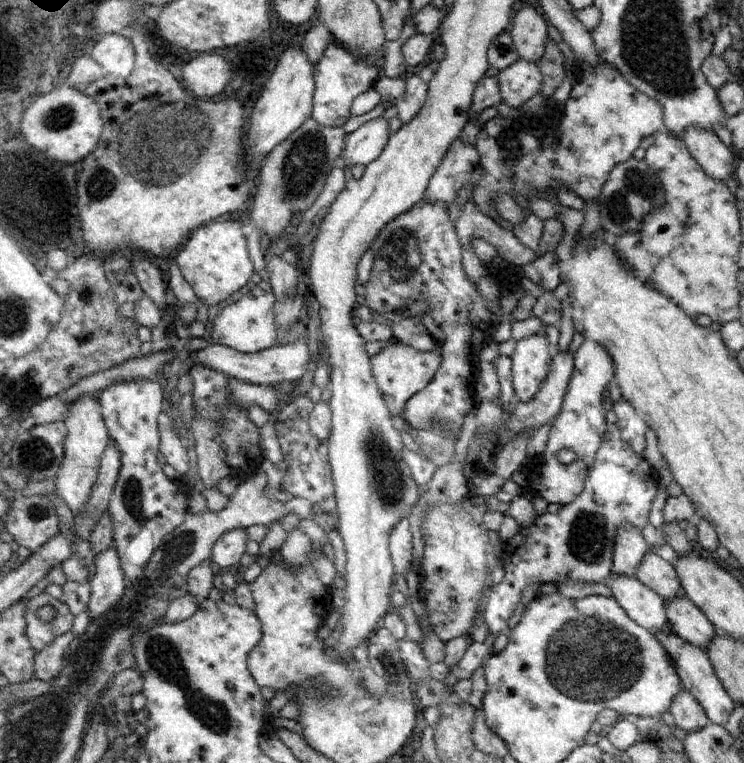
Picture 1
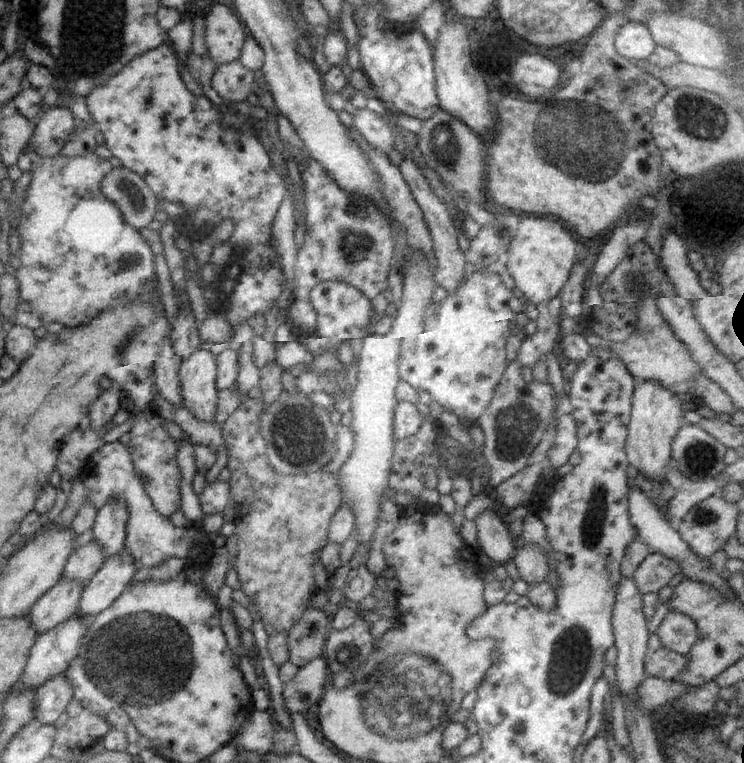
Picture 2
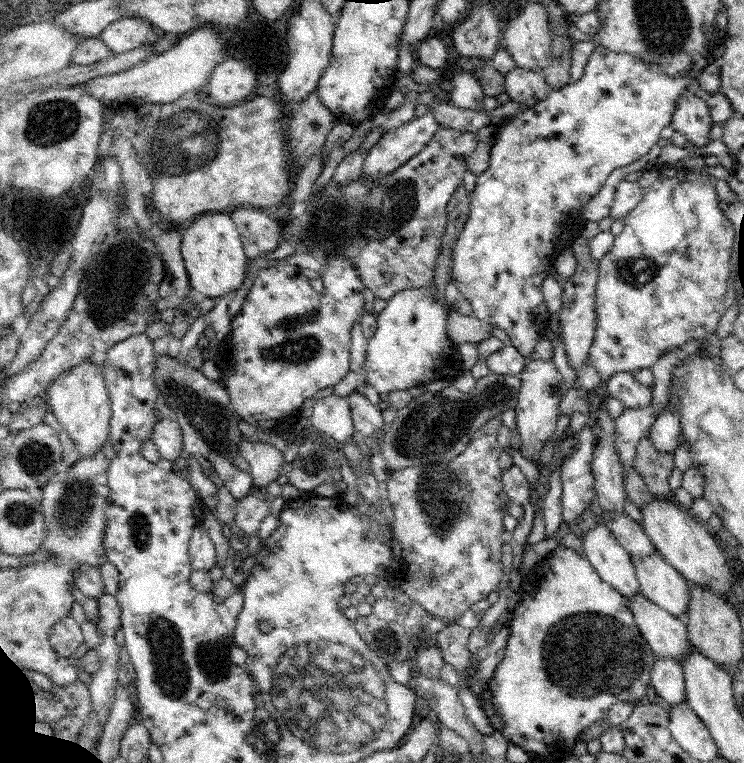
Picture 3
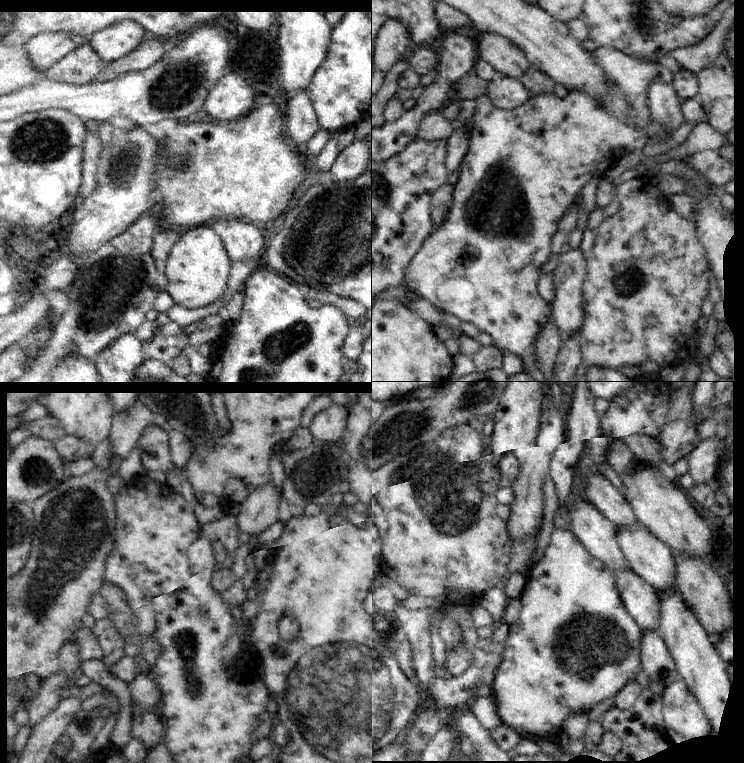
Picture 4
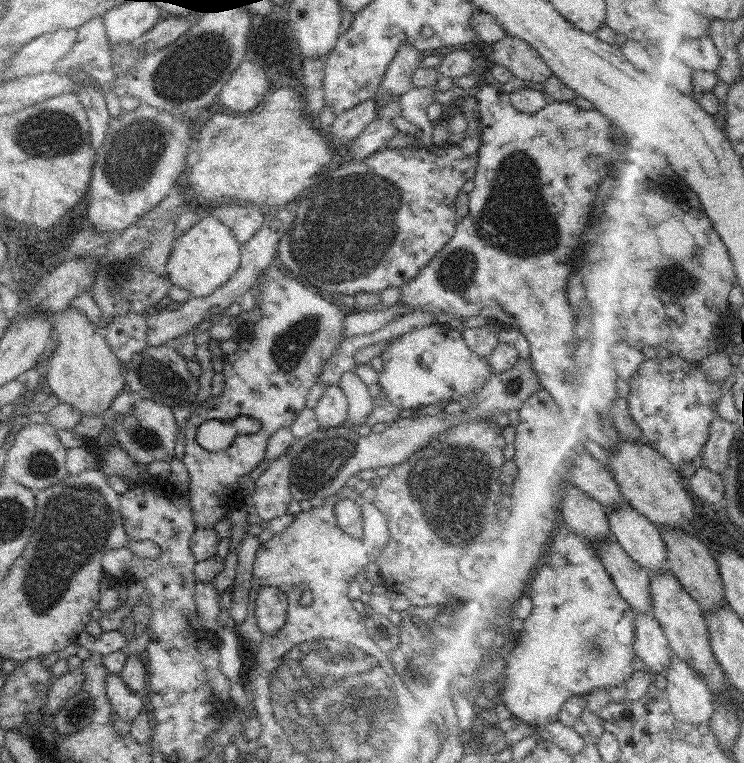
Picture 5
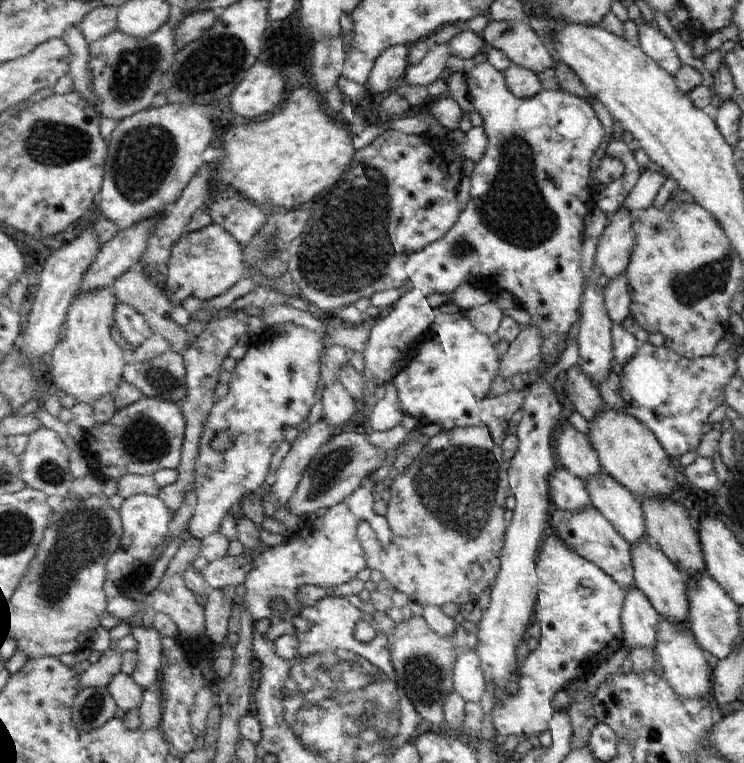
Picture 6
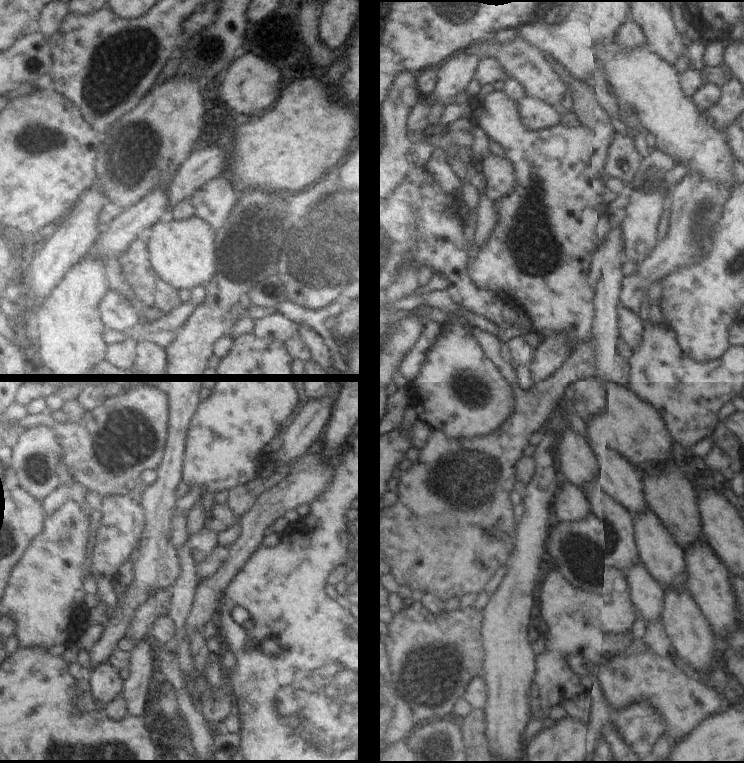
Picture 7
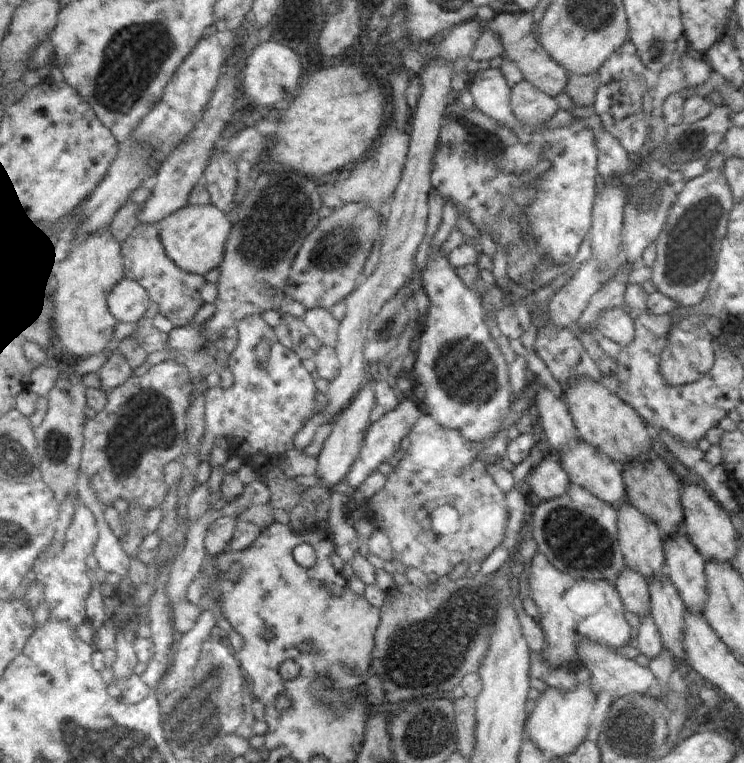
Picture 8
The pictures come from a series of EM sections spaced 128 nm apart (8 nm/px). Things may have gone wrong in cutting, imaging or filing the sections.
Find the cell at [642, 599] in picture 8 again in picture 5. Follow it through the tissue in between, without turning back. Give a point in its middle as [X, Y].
[650, 645]

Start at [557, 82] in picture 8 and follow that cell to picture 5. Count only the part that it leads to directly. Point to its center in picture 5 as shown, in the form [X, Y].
[516, 54]

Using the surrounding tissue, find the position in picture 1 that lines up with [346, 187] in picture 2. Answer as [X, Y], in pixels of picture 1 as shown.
[408, 189]

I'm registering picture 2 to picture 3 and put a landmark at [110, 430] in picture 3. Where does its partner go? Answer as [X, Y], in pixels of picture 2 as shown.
[622, 432]

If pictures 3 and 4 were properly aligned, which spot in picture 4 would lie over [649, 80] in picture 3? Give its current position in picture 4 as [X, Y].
[628, 83]

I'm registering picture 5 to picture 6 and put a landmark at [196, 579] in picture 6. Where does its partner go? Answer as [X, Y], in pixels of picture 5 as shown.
[190, 572]

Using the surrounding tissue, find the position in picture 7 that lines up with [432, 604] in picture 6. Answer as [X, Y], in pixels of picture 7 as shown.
[436, 604]

